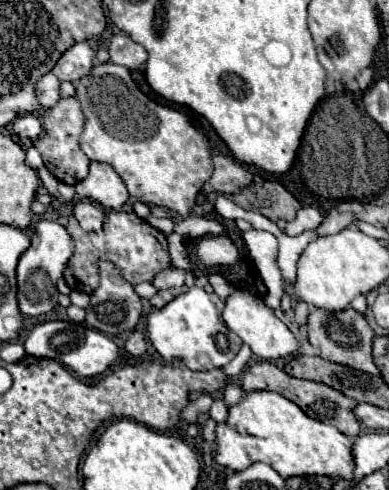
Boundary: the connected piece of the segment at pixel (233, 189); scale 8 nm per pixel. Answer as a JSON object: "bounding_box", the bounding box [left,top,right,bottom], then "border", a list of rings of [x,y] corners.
{"bounding_box":[197,155,253,203],"border":[[[215,155],[213,163],[215,163],[213,177],[203,185],[201,193],[197,195],[197,203],[203,203],[209,193],[223,193],[223,195],[239,193],[253,179],[251,173],[241,163],[237,163],[233,157]]]}

